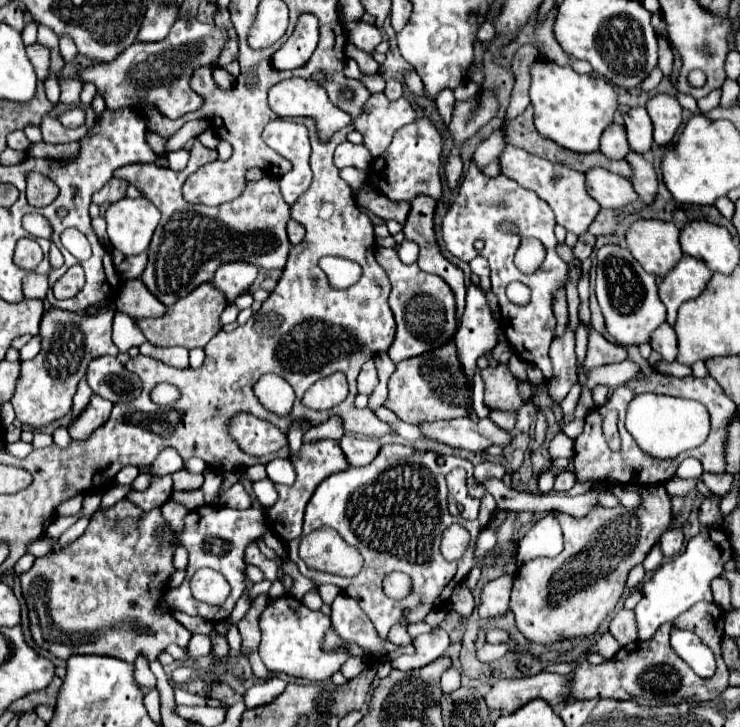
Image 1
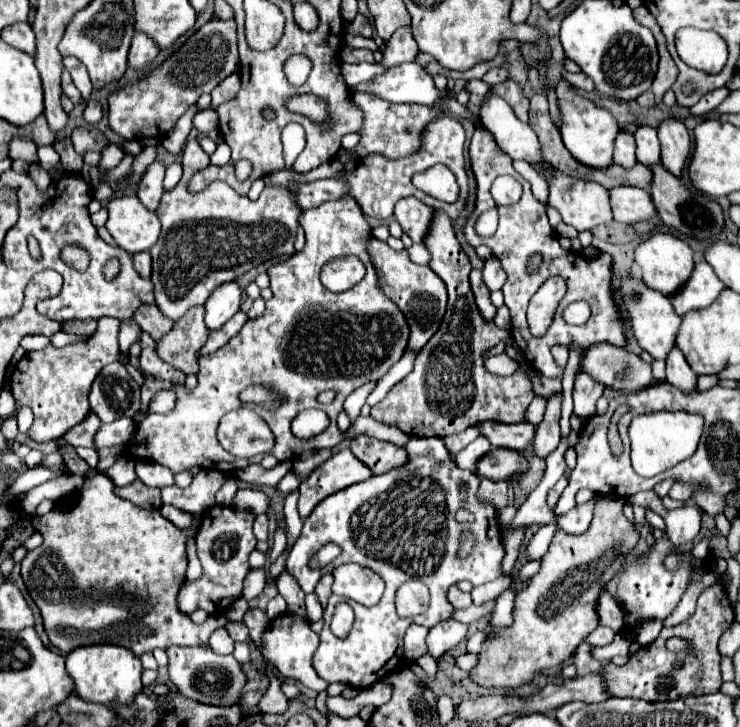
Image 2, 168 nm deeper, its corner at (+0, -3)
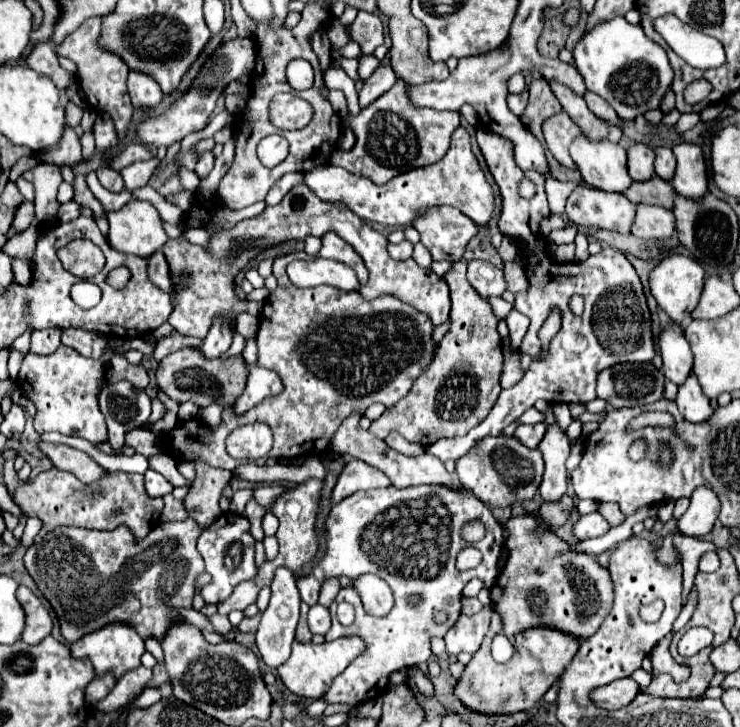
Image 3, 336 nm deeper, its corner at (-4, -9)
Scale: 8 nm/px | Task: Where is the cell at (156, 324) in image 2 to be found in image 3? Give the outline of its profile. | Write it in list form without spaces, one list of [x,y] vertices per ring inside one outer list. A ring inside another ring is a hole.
[[[173,331],[171,335],[165,335],[165,337],[161,337],[159,341],[157,341],[157,347],[155,347],[155,353],[153,353],[153,357],[157,359],[157,361],[161,361],[165,355],[169,355],[169,353],[175,353],[175,351],[179,351],[179,349],[183,349],[183,347],[199,347],[201,345],[201,341],[199,339],[189,339],[189,337],[181,337],[181,335],[177,335],[177,331]]]

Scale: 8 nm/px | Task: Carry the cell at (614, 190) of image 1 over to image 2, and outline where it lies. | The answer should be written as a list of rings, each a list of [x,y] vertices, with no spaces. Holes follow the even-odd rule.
[[[617,187],[609,191],[615,221],[633,225],[639,221],[647,221],[657,217],[657,209],[649,191],[637,187]]]

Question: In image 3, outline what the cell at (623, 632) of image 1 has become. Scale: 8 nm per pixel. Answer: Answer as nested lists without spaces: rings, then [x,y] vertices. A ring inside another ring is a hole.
[[[529,513],[513,515],[505,523],[505,533],[507,533],[505,545],[509,549],[509,559],[491,587],[491,605],[493,611],[501,613],[503,617],[505,637],[513,639],[515,633],[525,631],[529,627],[553,627],[577,635],[579,639],[587,639],[595,635],[613,605],[613,581],[609,579],[609,571],[603,569],[599,563],[595,563],[589,555],[573,553],[571,547],[559,537],[555,537],[549,529],[543,531],[543,537],[535,537],[533,535],[535,527],[537,521]]]

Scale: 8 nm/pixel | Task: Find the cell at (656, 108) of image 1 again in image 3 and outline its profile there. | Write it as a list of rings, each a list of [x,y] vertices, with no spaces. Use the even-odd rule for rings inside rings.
[[[677,143],[671,145],[671,149],[677,159],[677,171],[671,179],[675,191],[691,199],[701,199],[707,193],[707,167],[701,147],[693,143]]]

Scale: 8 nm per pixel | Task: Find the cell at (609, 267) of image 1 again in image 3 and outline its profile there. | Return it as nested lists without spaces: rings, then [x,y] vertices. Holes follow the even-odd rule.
[[[669,321],[667,325],[663,325],[659,335],[659,353],[663,359],[665,377],[681,385],[691,375],[693,355],[679,323]]]

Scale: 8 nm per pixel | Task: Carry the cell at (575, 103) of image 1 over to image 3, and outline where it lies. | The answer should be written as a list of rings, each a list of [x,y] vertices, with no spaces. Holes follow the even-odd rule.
[[[581,133],[569,151],[585,183],[615,193],[625,191],[633,183],[627,173],[625,149],[619,143],[611,143],[609,139],[593,141]]]

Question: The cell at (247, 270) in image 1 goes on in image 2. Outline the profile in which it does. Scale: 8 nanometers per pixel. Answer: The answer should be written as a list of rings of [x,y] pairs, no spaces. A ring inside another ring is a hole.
[[[233,281],[229,285],[221,285],[215,289],[205,303],[205,325],[209,333],[221,329],[237,311],[241,303],[241,287]]]

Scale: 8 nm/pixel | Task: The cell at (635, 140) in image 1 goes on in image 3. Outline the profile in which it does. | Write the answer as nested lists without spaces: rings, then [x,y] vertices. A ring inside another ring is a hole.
[[[655,147],[655,175],[671,181],[675,171],[675,155],[669,147]]]

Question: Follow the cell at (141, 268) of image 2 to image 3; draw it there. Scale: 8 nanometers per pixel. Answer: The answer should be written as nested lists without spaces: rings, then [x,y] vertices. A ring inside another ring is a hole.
[[[157,251],[147,261],[149,261],[149,279],[153,279],[153,283],[163,291],[171,293],[171,279],[169,279],[169,267],[167,267],[165,255]]]

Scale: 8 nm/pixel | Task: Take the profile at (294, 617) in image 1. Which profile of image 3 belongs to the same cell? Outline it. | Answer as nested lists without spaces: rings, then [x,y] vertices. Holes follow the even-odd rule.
[[[349,637],[349,641],[337,639],[333,643],[321,643],[321,645],[315,645],[313,641],[309,643],[295,641],[291,657],[281,667],[277,667],[277,671],[281,669],[281,681],[291,693],[305,699],[319,699],[329,689],[331,679],[335,679],[349,665],[349,661],[361,655],[363,649],[365,649],[365,643],[359,637]]]

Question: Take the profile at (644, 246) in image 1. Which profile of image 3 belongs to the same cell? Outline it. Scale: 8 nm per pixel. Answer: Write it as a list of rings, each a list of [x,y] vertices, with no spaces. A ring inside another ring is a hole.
[[[669,253],[651,273],[649,273],[649,287],[655,297],[655,301],[661,305],[661,309],[671,317],[675,323],[685,323],[689,319],[689,313],[697,307],[701,289],[703,289],[703,279],[705,271],[699,263],[693,259],[679,255],[679,253]]]

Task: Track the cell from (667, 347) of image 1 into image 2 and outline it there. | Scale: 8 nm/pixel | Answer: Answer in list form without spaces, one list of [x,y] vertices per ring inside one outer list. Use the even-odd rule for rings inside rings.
[[[677,347],[667,357],[667,383],[671,383],[687,395],[693,393],[697,385],[697,373],[693,373],[693,369],[689,367],[689,363]]]

